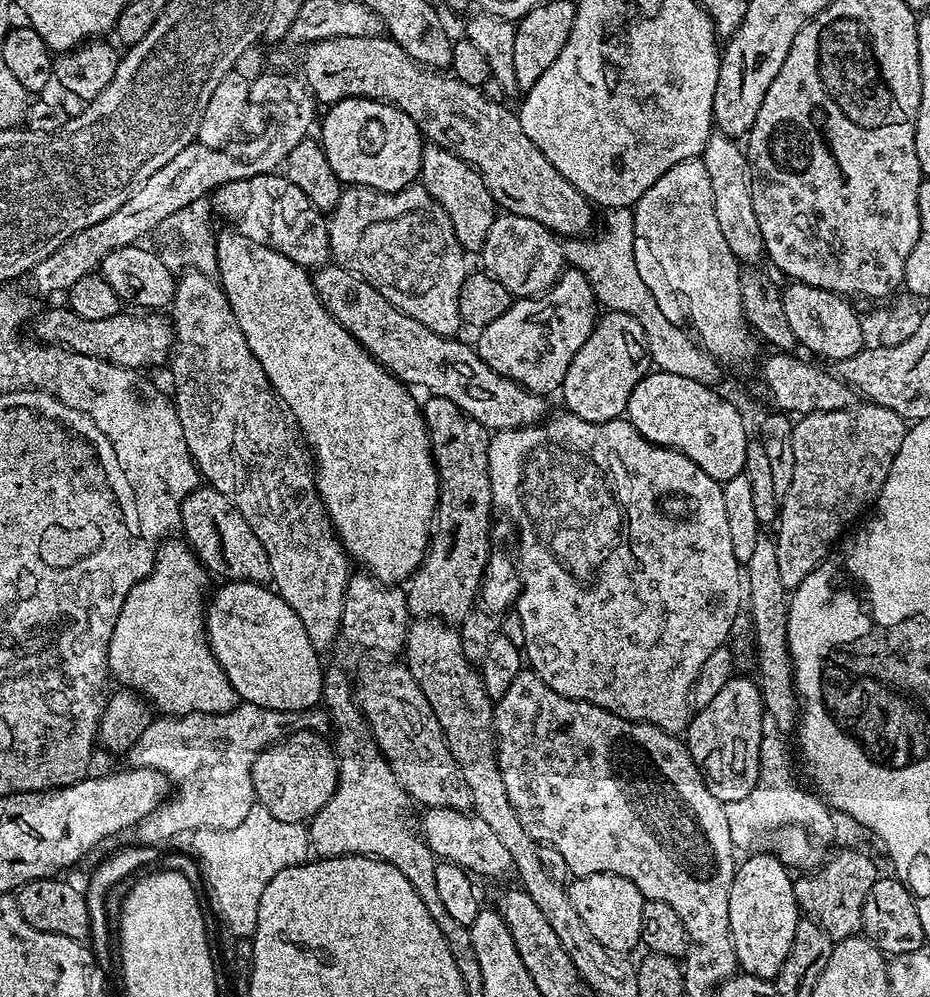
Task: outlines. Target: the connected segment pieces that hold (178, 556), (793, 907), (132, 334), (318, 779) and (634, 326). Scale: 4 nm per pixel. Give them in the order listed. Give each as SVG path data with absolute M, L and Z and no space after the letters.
M165 539L157 547L156 561L150 570L150 574L138 581L130 592L126 594L126 600L122 602L122 608L114 622L108 642L108 670L115 679L117 676L124 683L121 685L125 689L135 690L139 695L144 697L145 701L153 709L161 708L160 712L167 714L169 717L188 715L191 712L226 712L230 706L237 703L238 697L236 691L230 686L230 682L226 678L222 666L217 662L216 656L208 644L208 637L206 635L206 592L204 596L204 587L207 586L208 580L210 581L210 576L204 565L200 563L195 551L183 539L172 539Z
M770 854L739 861L730 886L730 930L741 973L775 981L792 952L796 924L802 913L792 889L793 877L788 876L791 876L789 869Z
M56 306L42 311L36 318L34 316L30 328L32 324L33 337L41 343L109 361L129 370L156 366L163 361L165 363L175 343L171 323L165 317L160 317L163 315L154 312L129 313L121 312L108 318L83 319L66 306Z
M300 730L269 744L252 763L252 785L256 800L282 822L308 822L326 806L339 782L339 766L333 745L312 730Z
M605 311L592 328L582 350L574 354L562 385L563 407L586 422L606 422L623 417L628 411L634 386L650 371L648 343L638 318L621 312Z

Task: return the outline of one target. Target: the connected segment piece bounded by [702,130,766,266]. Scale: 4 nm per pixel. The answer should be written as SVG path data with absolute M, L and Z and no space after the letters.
M713 131L712 136L706 142L706 150L702 157L706 170L710 174L710 190L714 190L714 215L718 217L718 226L726 237L726 246L730 246L730 254L739 260L741 265L756 266L761 259L765 259L764 243L762 242L762 230L758 230L758 214L754 214L754 202L752 201L752 182L748 174L748 158L743 147L740 148L735 139L724 136L720 131Z

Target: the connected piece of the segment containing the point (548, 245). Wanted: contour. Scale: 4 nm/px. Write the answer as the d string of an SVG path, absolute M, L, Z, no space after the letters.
M497 215L496 220L490 226L490 234L486 234L486 242L482 249L484 256L483 271L494 277L506 290L516 298L536 298L556 285L556 279L566 271L566 248L560 245L556 233L546 226L534 222L532 218L521 216Z

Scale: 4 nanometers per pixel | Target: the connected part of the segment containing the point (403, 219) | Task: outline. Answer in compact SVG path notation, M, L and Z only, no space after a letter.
M348 186L340 193L340 201L338 206L330 214L330 223L328 224L329 246L333 253L340 252L339 259L343 261L347 267L353 272L364 277L366 282L370 282L374 286L374 290L378 290L378 294L382 294L382 298L386 298L386 302L390 302L398 310L402 310L406 314L410 314L410 318L414 318L418 322L422 322L422 326L426 326L430 330L434 330L434 334L439 336L455 337L459 328L462 328L460 319L460 311L458 310L458 294L462 290L462 282L464 277L468 275L469 265L464 265L466 253L463 248L457 244L450 222L444 213L439 210L432 210L432 213L423 212L420 208L384 208L381 193L376 192L372 188L362 188L359 186Z

